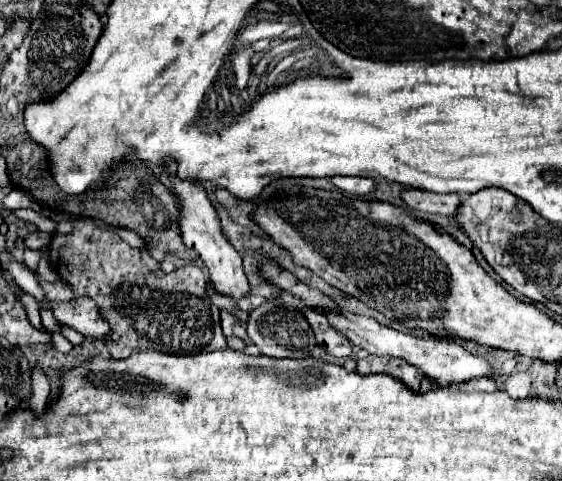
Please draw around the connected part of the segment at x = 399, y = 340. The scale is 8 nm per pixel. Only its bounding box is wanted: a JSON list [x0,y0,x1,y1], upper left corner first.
[321,310,491,386]

